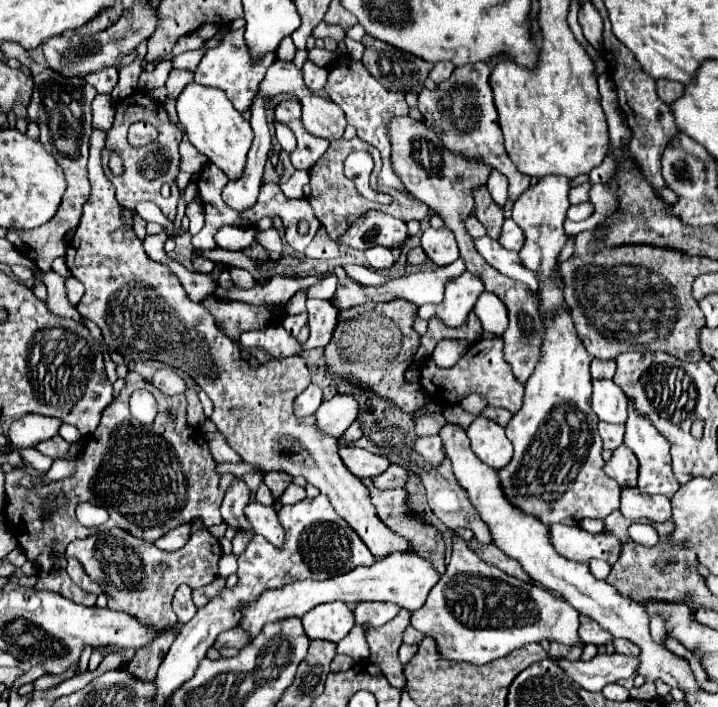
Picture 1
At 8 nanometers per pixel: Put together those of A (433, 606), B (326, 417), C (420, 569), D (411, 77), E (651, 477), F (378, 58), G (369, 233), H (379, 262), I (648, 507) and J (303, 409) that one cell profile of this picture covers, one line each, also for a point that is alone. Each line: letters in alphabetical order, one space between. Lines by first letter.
A
B
C
D F
E
G
H
I
J

